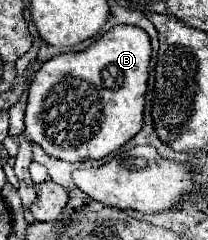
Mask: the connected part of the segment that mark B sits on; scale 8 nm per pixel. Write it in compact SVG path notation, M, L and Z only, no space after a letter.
M116 25L86 51L64 53L44 63L30 85L24 137L62 161L102 159L142 129L150 63L150 37L134 25Z

